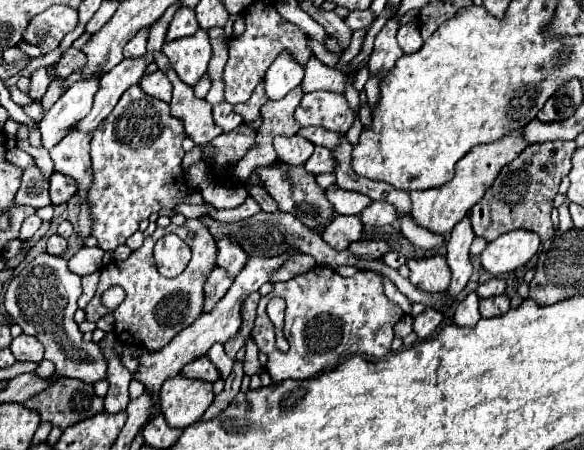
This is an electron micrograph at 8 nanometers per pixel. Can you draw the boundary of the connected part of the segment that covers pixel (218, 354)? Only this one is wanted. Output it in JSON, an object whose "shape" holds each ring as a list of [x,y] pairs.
{"shape":[[[212,345],[210,351],[206,353],[206,359],[210,359],[220,371],[222,371],[222,377],[226,379],[226,375],[230,375],[230,369],[232,369],[232,359],[226,355],[224,347],[222,345]]]}

